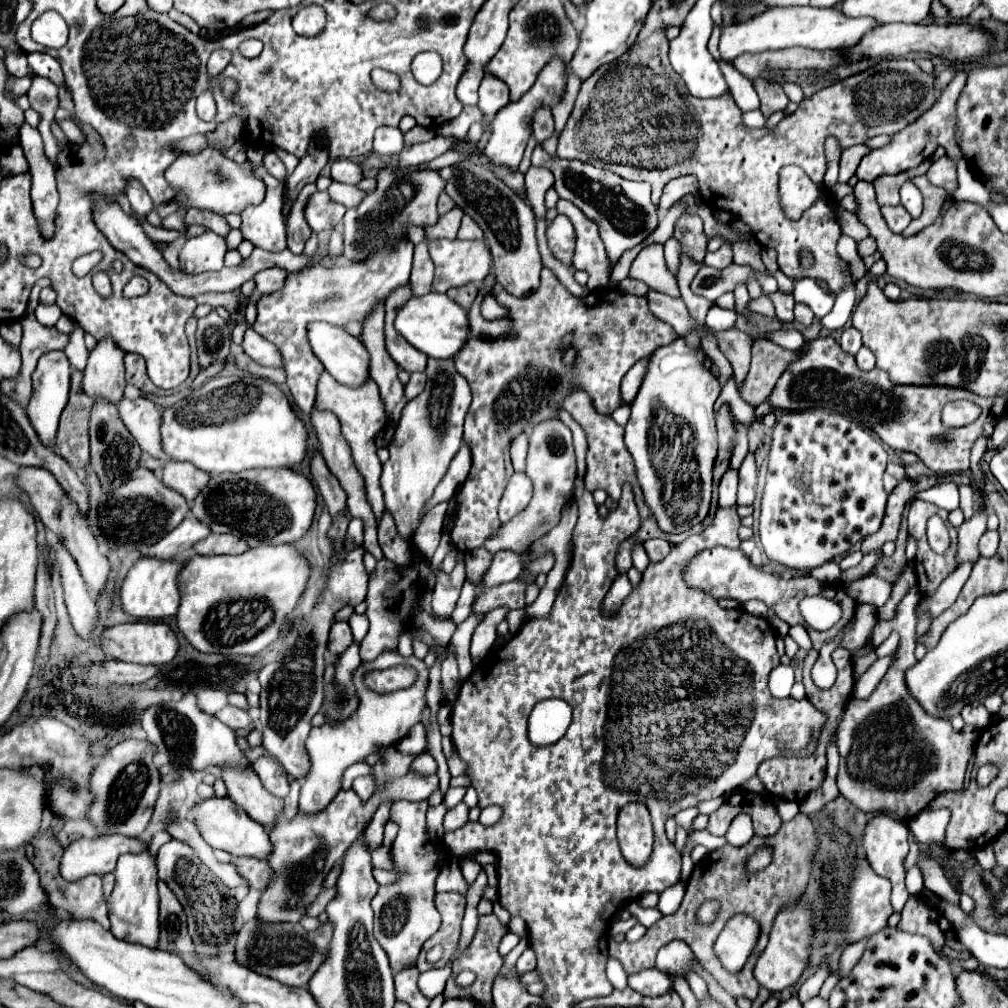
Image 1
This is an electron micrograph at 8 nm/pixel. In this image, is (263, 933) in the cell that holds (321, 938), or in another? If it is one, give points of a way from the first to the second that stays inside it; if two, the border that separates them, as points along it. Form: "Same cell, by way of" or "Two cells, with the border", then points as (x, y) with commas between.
Same cell, by way of (292, 941)

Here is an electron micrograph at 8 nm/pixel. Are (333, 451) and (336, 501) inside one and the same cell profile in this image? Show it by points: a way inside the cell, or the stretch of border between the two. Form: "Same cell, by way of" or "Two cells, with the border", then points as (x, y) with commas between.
Two cells, with the border (320, 452), (326, 466), (336, 476), (340, 486), (344, 489), (347, 496), (347, 511)

